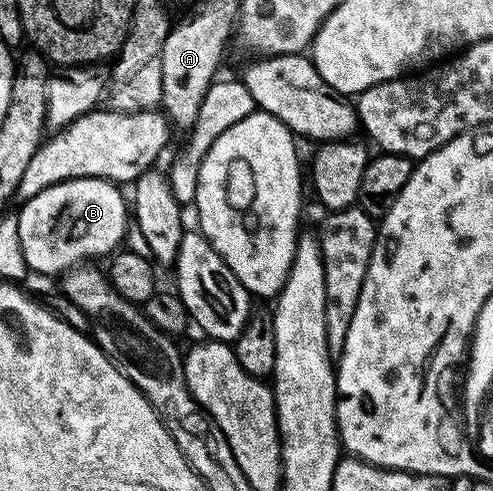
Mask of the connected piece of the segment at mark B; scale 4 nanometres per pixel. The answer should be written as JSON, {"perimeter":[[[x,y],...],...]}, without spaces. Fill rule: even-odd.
{"perimeter":[[[76,178],[75,180],[65,180],[56,186],[48,186],[44,190],[40,190],[40,194],[36,194],[36,198],[25,201],[21,205],[22,209],[16,212],[18,217],[18,225],[20,226],[20,246],[24,250],[24,262],[27,269],[31,273],[39,272],[42,276],[55,276],[61,277],[63,274],[70,271],[71,268],[77,268],[83,262],[90,262],[93,256],[106,256],[109,257],[111,253],[119,247],[118,244],[126,236],[126,220],[128,224],[128,200],[122,197],[123,189],[119,185],[113,184],[110,180],[101,180],[100,178]]]}

